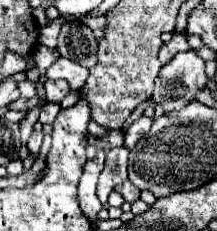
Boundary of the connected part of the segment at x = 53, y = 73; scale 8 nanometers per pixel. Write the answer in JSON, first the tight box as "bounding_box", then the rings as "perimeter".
{"bounding_box":[46,57,88,91],"perimeter":[[[60,57],[54,65],[48,67],[46,77],[48,79],[66,79],[70,83],[70,87],[74,91],[78,91],[78,89],[84,87],[84,83],[88,79],[88,69],[86,67],[80,67],[80,63],[72,61],[72,59]]]}

